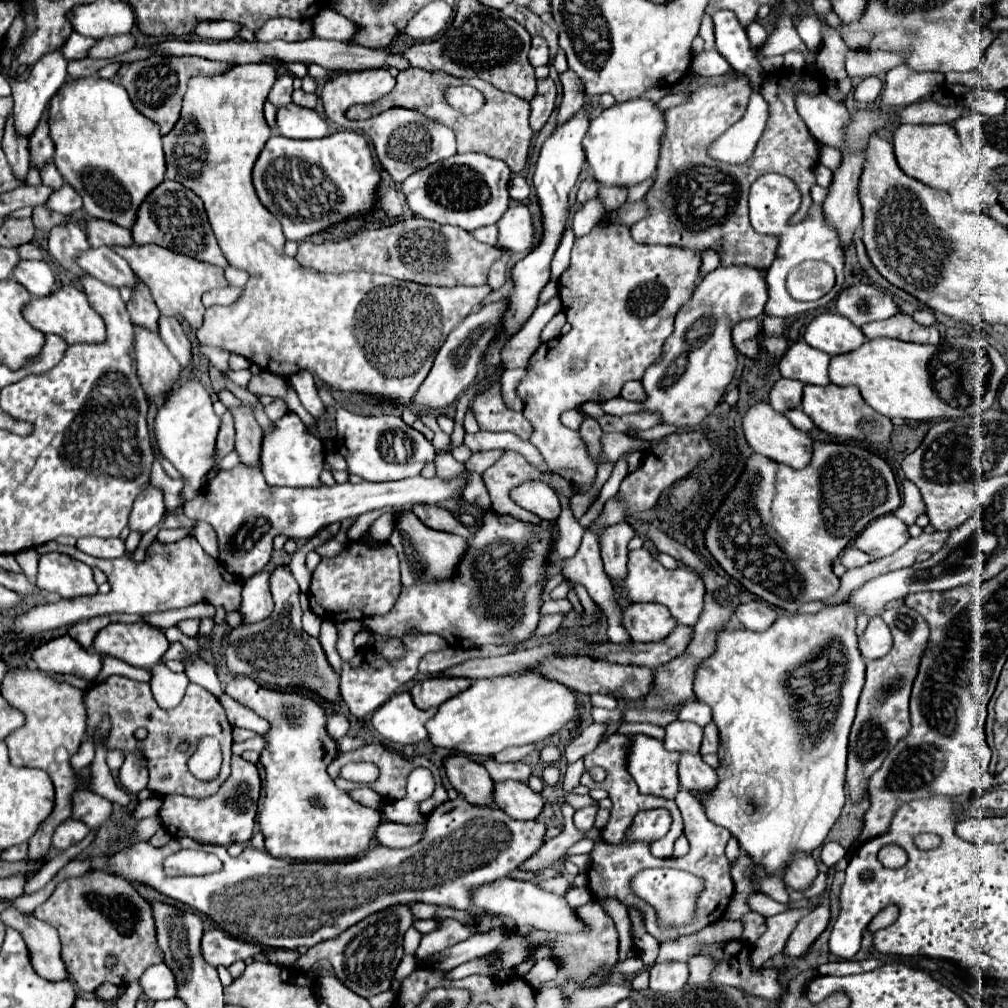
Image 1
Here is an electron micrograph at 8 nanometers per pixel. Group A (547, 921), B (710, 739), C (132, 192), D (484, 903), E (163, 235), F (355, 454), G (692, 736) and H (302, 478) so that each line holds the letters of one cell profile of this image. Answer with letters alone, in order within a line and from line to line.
A D
B
C
E
F
G
H

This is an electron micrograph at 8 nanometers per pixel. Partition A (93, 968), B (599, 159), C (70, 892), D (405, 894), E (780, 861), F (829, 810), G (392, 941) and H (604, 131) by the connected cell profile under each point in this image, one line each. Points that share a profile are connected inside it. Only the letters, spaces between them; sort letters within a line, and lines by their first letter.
A C
B H
D
E F
G

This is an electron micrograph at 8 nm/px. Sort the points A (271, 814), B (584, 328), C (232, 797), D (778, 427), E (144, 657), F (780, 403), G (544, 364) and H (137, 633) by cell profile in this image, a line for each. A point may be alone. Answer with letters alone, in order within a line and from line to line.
A
B G
C
D
E H
F

